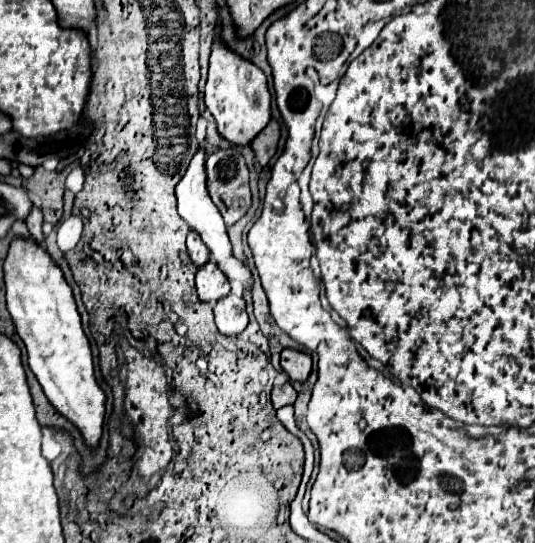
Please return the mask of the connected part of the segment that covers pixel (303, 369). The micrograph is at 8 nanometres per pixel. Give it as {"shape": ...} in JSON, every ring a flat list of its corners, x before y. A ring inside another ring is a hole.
{"shape":[[283,350,281,352,281,368,289,374,291,382,305,382,311,374,311,356,299,350]]}

